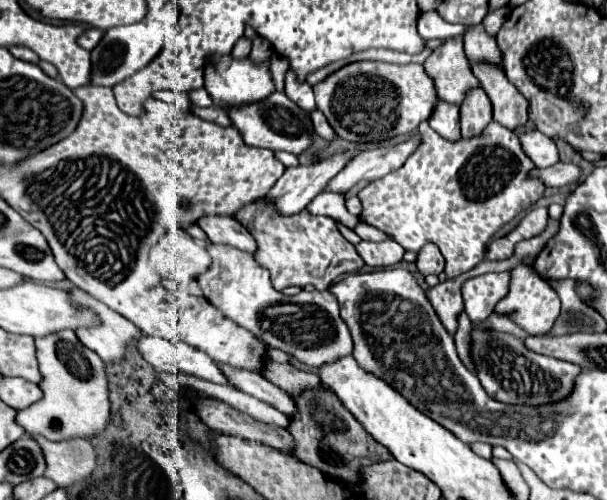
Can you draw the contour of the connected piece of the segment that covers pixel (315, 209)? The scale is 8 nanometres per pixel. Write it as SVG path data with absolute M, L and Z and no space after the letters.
M320 193L306 209L312 215L328 215L330 219L342 223L348 229L354 229L358 225L358 217L350 215L344 205L344 193Z

